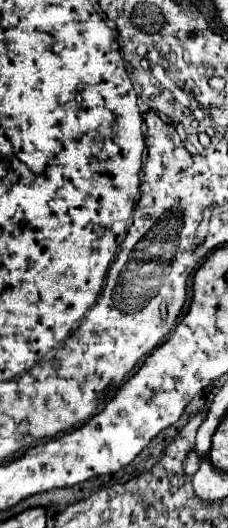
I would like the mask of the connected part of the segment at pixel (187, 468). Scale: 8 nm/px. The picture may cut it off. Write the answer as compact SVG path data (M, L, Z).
M190 450L186 454L186 460L184 460L184 474L186 476L192 476L198 468L200 468L200 462L206 458L206 454L198 454L196 450Z

